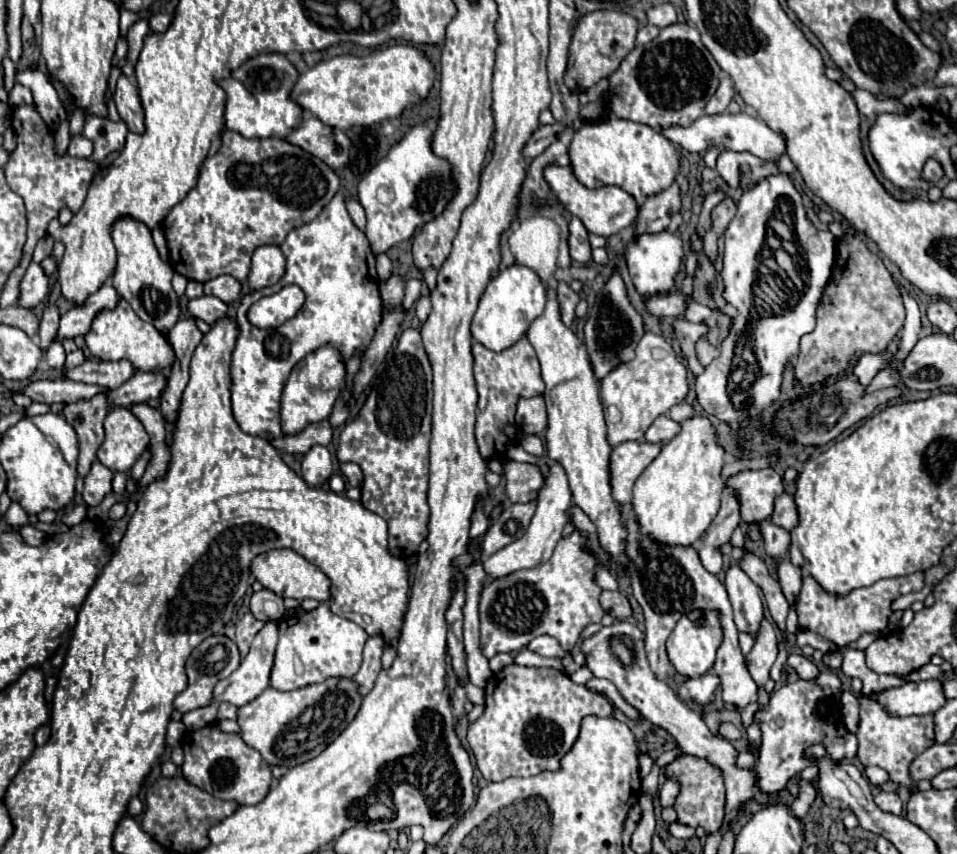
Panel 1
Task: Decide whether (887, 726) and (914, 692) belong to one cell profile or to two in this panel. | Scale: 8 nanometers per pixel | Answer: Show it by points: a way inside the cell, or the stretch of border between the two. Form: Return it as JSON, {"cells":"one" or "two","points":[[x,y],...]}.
{"cells":"two","points":[[873,700],[878,701],[879,705],[882,705],[883,709],[887,712],[887,715],[891,717],[905,718],[912,717],[913,715],[933,714]]}

